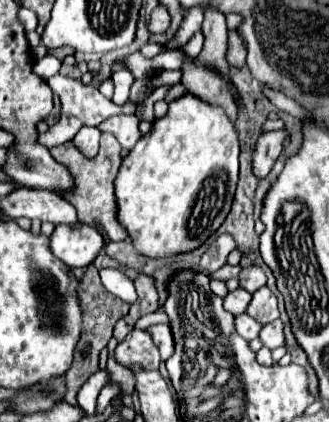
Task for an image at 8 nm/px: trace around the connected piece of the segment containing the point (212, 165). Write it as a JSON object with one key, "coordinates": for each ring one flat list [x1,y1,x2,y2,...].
{"coordinates":[[184,93,182,97,174,99,170,105,168,105,168,113,160,119,156,119,152,123,152,129,150,133,142,135,140,141,136,143,136,147,124,157,122,161,122,167,120,167,120,173,116,177,116,199,118,199,118,219,120,223,128,229,132,241,134,241,134,247,142,253,142,255,148,255,148,257,172,257,172,255,178,255,178,253,184,253,184,251,192,251,196,247,200,247,226,219,228,211,230,211,230,205,232,205,232,197,234,197,234,191,236,191,236,183,238,183,238,155,240,155,240,141,238,141,238,131,236,131,236,125,234,121,226,115,226,111,218,105,210,105,210,103,204,103,202,99,198,99,196,95,192,93]]}

